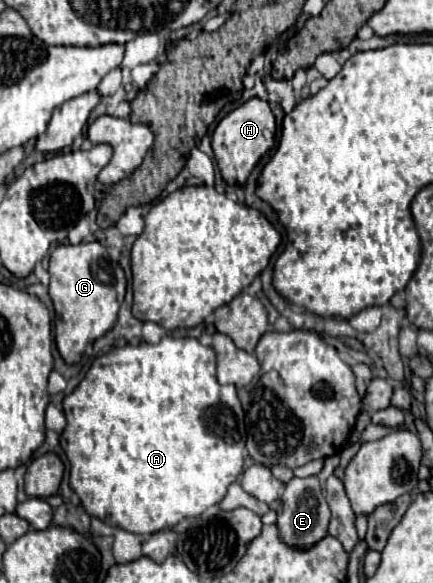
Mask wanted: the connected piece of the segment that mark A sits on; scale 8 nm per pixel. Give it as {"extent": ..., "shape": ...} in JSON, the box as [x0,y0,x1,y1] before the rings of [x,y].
{"extent":[60,337,246,535],"shape":[[[162,337],[160,343],[140,343],[140,345],[126,345],[126,347],[114,347],[110,353],[98,357],[86,377],[80,381],[80,385],[64,397],[64,415],[68,419],[66,429],[60,435],[60,445],[66,451],[66,457],[70,461],[70,487],[80,497],[84,509],[92,515],[102,519],[106,525],[138,533],[138,535],[152,535],[162,529],[170,529],[178,521],[186,517],[198,517],[212,505],[218,505],[230,483],[238,479],[238,475],[244,469],[244,449],[246,449],[246,427],[244,427],[244,411],[236,393],[234,385],[220,385],[216,379],[216,353],[212,347],[202,345],[194,337]]]}

